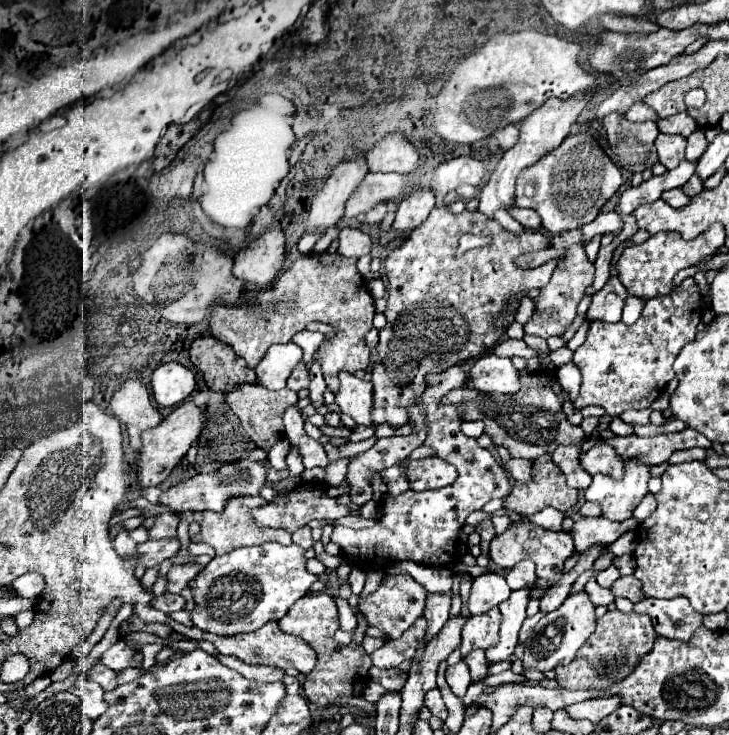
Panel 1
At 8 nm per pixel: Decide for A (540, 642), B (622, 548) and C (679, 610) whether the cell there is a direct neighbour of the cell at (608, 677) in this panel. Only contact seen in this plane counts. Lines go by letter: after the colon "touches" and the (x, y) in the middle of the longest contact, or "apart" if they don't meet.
A: touches (580, 647)
B: apart
C: touches (650, 619)

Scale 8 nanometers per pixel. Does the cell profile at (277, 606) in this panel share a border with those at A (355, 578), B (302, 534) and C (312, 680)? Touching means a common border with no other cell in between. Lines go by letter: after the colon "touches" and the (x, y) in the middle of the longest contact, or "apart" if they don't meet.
A: apart
B: touches (301, 546)
C: touches (292, 604)

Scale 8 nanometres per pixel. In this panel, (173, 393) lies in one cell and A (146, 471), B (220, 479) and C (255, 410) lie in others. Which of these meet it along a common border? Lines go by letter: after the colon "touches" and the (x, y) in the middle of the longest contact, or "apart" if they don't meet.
A: touches (176, 406)
B: apart
C: apart

